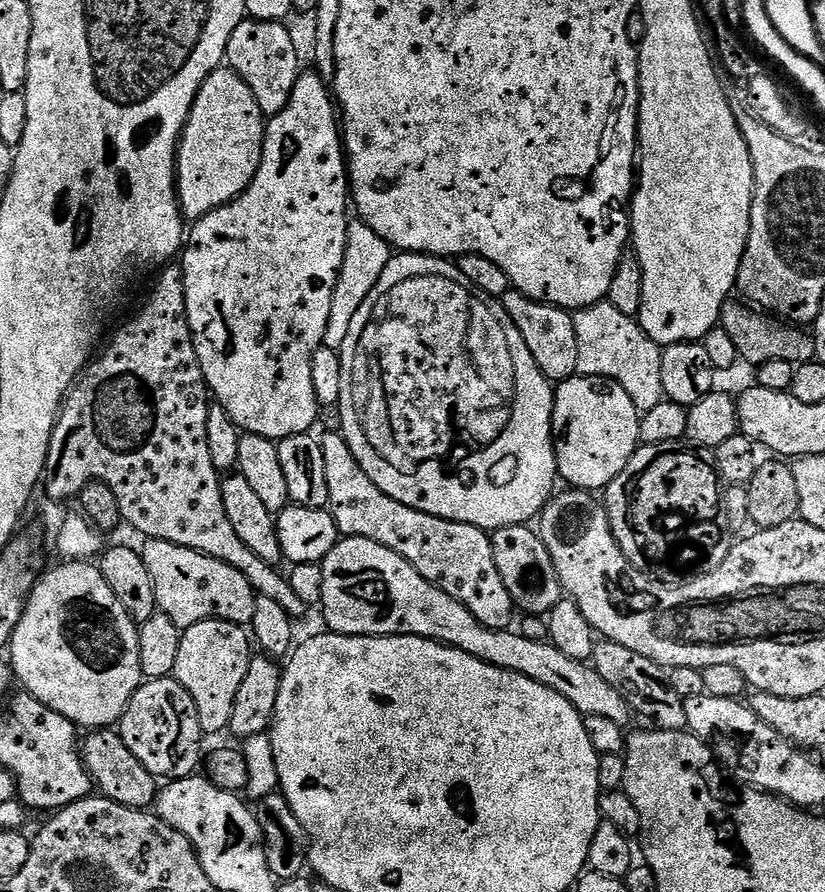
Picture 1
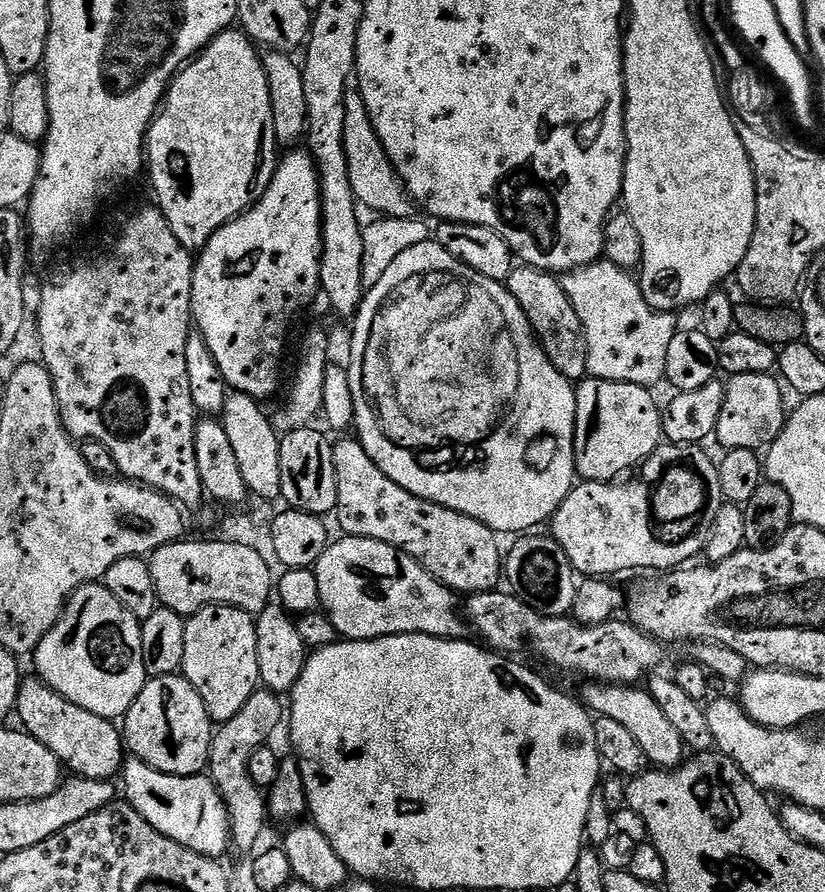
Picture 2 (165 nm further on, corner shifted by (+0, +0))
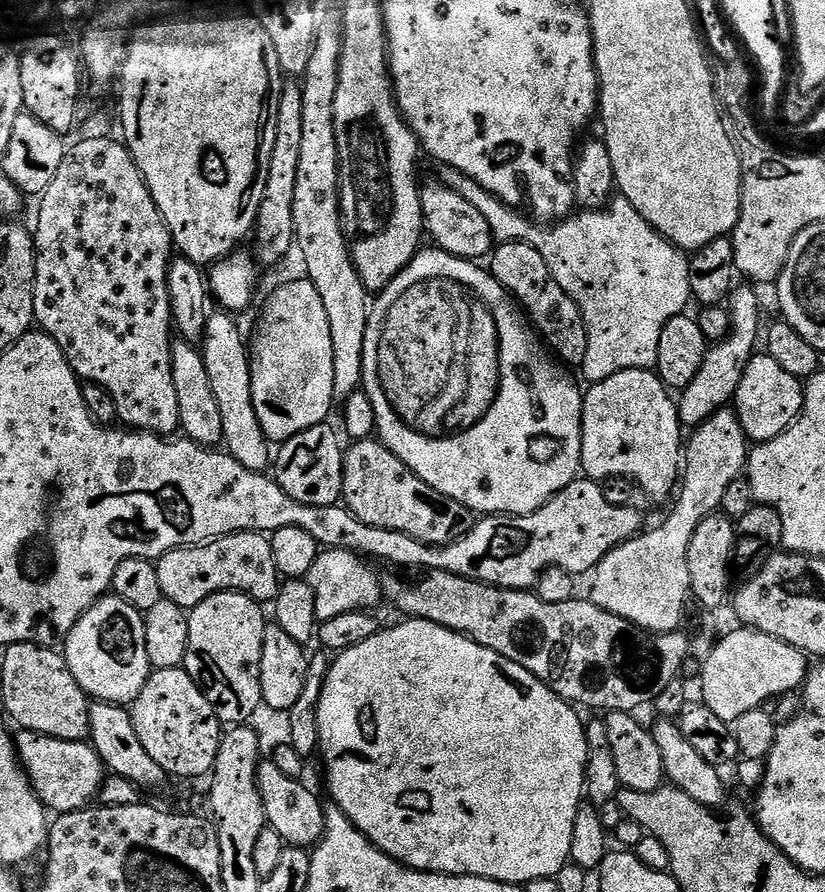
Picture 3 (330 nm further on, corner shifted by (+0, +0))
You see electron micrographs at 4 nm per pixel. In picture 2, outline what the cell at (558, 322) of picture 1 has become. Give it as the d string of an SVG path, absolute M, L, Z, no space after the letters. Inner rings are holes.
M527 266L513 267L506 281L508 293L522 306L522 314L532 327L532 335L542 346L546 358L568 380L579 382L588 376L588 343L582 326L582 318L578 318L578 310L570 302L559 275L543 272Z

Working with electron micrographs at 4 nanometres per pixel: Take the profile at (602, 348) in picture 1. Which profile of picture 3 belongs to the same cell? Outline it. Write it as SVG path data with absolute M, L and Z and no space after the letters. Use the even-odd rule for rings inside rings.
M453 168L439 169L439 183L474 206L482 218L486 218L492 231L492 239L496 242L519 242L534 246L542 258L546 258L546 266L550 266L550 274L558 281L558 286L574 298L574 302L582 310L584 321L588 327L588 349L586 362L582 372L589 385L602 382L622 370L635 368L655 369L658 358L658 342L662 338L662 330L668 323L685 311L684 308L693 299L690 286L690 260L685 253L674 247L664 235L630 202L623 198L613 199L607 208L599 212L581 211L551 226L541 226L533 222L523 211L506 206L498 198L494 198L482 186L478 186L470 178L466 178Z

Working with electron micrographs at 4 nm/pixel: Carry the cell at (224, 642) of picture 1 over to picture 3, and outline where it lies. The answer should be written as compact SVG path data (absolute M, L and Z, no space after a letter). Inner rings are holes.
M219 592L188 612L190 642L183 669L206 694L224 726L244 726L262 705L262 642L266 619L259 603L242 592Z

